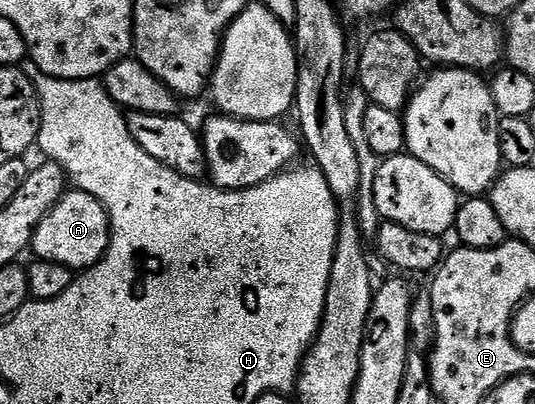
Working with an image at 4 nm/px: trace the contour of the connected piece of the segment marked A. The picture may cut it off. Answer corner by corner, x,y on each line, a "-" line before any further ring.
79,189
69,190
32,234
31,254
36,259
54,261
73,269
87,269
100,262
108,253
108,239
112,235
112,224
106,209
93,195

